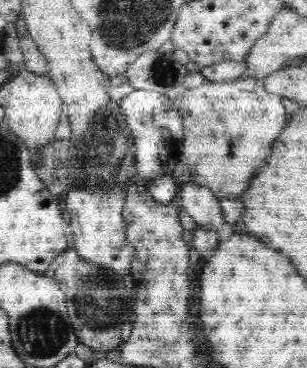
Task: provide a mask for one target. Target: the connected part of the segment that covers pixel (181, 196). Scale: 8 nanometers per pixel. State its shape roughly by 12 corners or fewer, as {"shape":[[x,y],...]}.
{"shape":[[180,184],[176,203],[220,241],[233,235],[208,187]]}

